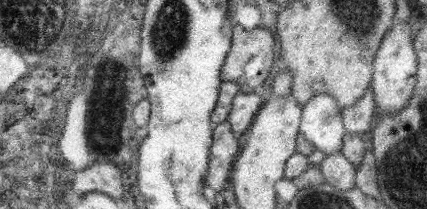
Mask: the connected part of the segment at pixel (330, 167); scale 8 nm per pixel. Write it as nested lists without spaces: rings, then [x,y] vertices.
[[[336,152],[327,155],[318,165],[319,170],[324,176],[325,182],[341,189],[348,191],[355,185],[355,168],[351,161],[348,161],[342,152]]]

